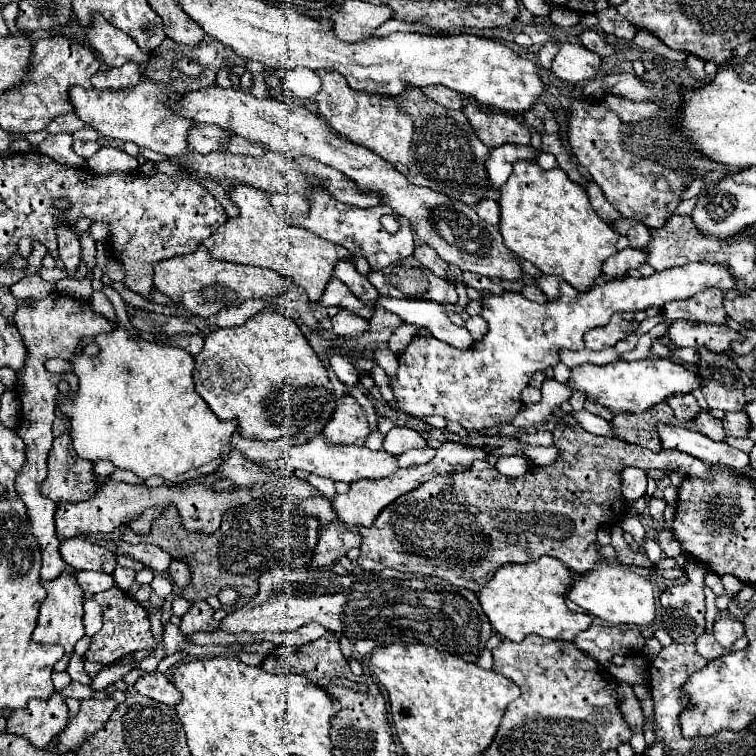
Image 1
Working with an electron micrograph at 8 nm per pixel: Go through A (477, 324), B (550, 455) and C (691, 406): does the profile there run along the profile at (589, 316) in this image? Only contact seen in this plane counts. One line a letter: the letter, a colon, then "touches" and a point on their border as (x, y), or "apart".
A: touches (487, 327)
B: apart
C: apart

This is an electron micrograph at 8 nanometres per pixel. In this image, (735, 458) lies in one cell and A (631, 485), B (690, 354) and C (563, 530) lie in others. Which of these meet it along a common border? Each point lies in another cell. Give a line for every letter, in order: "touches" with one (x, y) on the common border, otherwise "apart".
A: apart
B: apart
C: touches (686, 453)

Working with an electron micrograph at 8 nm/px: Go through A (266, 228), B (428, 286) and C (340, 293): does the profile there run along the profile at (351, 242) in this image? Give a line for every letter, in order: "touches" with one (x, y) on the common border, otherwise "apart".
A: touches (316, 233)
B: touches (391, 264)
C: apart

